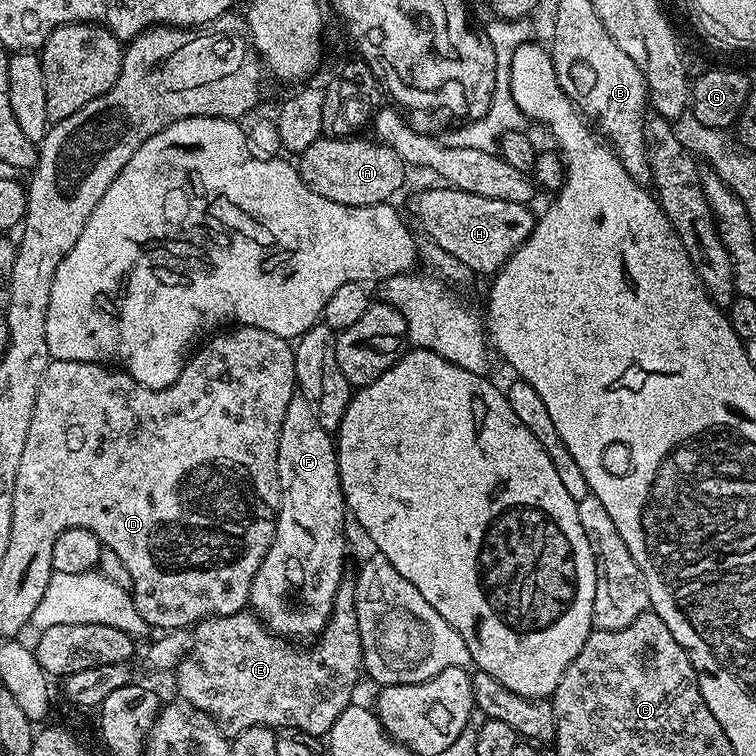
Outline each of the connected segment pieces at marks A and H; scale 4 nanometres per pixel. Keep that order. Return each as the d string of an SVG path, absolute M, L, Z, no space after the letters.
M321 138L315 140L306 150L299 153L298 169L302 182L314 190L314 194L322 194L322 198L330 198L330 202L338 202L342 206L370 206L383 204L393 199L392 195L404 184L404 159L390 146L377 142L375 139L360 140L364 138Z
M447 186L439 187L428 188L413 198L412 216L416 219L417 226L424 228L425 234L432 239L431 243L435 247L453 256L458 263L465 264L469 273L476 275L477 272L485 278L495 276L500 267L524 245L526 238L530 238L537 222L537 217L532 216L533 209L529 205L518 202L498 202L498 198L482 198L466 190Z

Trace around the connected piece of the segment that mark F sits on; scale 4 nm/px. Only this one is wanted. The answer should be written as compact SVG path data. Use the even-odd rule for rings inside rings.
M303 394L292 395L290 406L286 406L286 418L282 418L282 430L278 438L278 482L280 483L280 513L276 516L276 537L272 539L272 545L266 558L262 558L262 566L258 566L258 574L254 574L254 582L248 595L250 608L255 615L260 617L261 624L277 637L312 636L311 638L316 638L323 633L328 619L332 617L332 609L336 606L336 591L341 580L346 576L346 572L344 572L344 516L346 520L346 509L333 437L324 429L322 422L318 422L312 409L312 403Z

